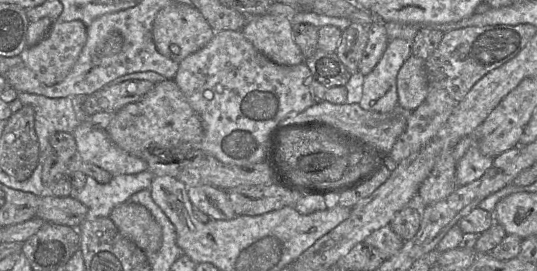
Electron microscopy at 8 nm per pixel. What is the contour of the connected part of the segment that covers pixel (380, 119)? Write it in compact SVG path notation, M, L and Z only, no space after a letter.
M323 100L302 112L299 112L295 115L289 115L280 123L280 126L287 123L293 123L293 125L302 125L313 122L328 122L344 131L364 139L382 152L388 154L398 137L404 132L407 119L411 112L412 111L396 105L394 109L388 113L378 113L374 111L363 110L358 103L333 104Z

